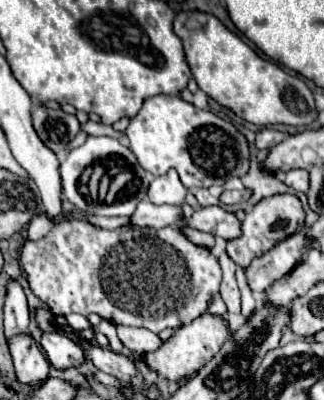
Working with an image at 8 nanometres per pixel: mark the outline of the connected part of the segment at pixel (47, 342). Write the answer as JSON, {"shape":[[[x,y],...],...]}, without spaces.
{"shape":[[[43,333],[41,347],[45,349],[45,353],[55,369],[77,367],[85,359],[83,351],[73,341],[69,341],[67,337],[63,337],[59,333]]]}

